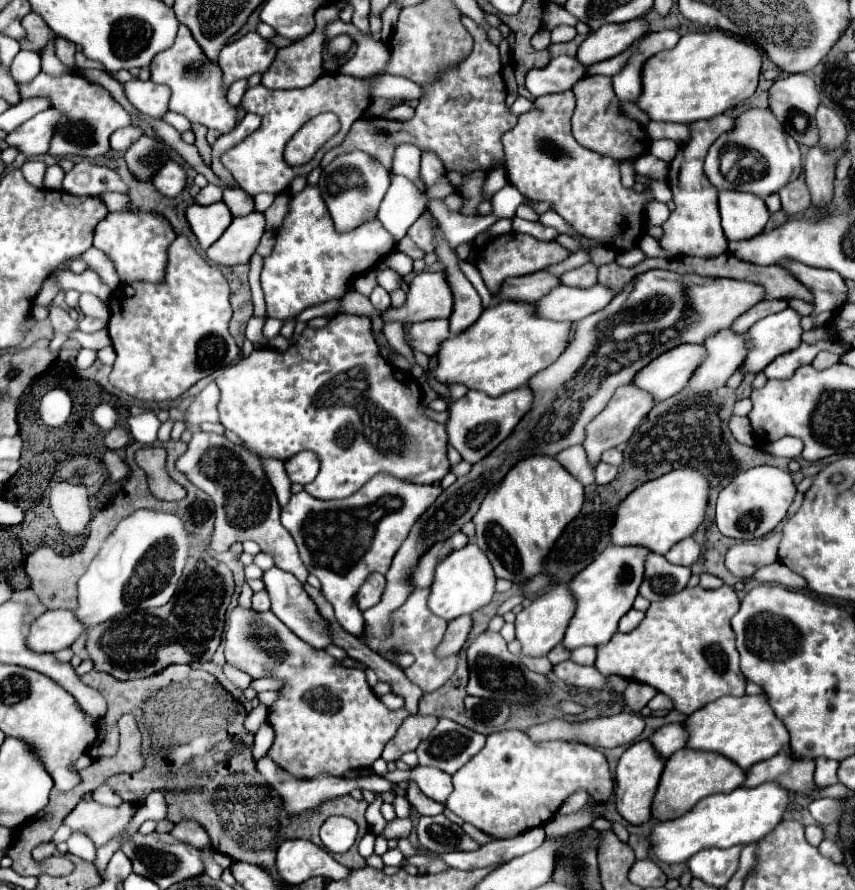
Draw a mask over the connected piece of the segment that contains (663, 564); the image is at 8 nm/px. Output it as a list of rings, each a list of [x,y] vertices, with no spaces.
[[[650,553],[646,559],[646,573],[640,585],[640,595],[648,601],[660,601],[686,587],[690,579],[690,567],[674,565],[664,555]]]

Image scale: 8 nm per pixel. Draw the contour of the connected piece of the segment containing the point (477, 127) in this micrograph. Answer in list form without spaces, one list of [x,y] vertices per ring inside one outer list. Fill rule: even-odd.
[[[462,17],[462,23],[474,37],[474,49],[458,67],[444,71],[436,83],[422,87],[424,97],[418,103],[416,115],[410,121],[388,121],[378,117],[358,119],[346,135],[344,143],[324,155],[320,163],[322,169],[336,155],[364,151],[366,155],[372,155],[376,161],[380,161],[388,171],[392,171],[394,149],[402,143],[410,143],[420,151],[432,151],[442,159],[450,185],[458,195],[464,197],[464,215],[476,215],[478,205],[488,201],[488,197],[482,193],[488,171],[494,163],[504,165],[504,149],[500,139],[516,125],[518,115],[514,115],[504,103],[506,85],[502,81],[500,55],[498,47],[488,39],[486,27],[468,17]]]

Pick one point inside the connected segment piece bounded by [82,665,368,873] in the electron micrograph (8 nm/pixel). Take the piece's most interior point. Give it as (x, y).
(197, 751)

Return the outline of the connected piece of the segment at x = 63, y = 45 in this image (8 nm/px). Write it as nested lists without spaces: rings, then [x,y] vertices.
[[[62,37],[56,39],[56,55],[70,69],[74,69],[74,53],[76,53],[76,45],[74,43],[70,43],[70,41],[62,39]]]

